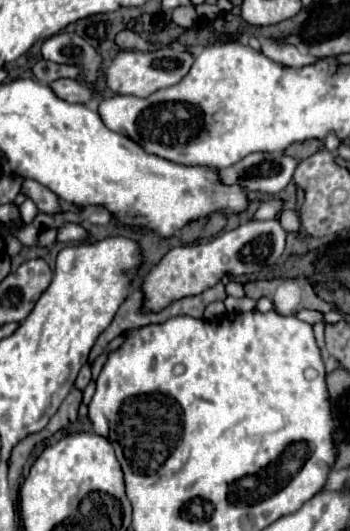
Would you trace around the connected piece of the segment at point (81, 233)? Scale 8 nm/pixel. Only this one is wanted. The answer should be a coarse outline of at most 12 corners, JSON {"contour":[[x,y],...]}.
{"contour":[[82,225],[58,229],[58,241],[82,243],[88,231]]}

